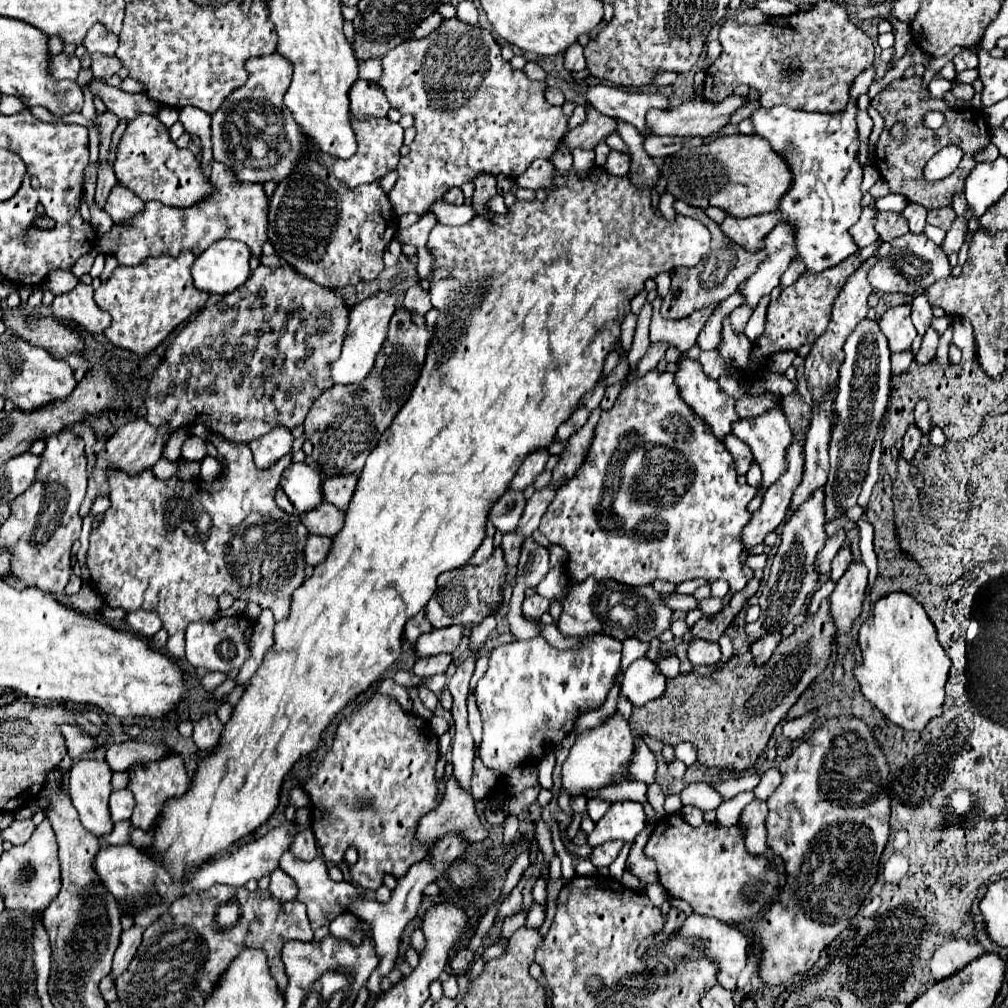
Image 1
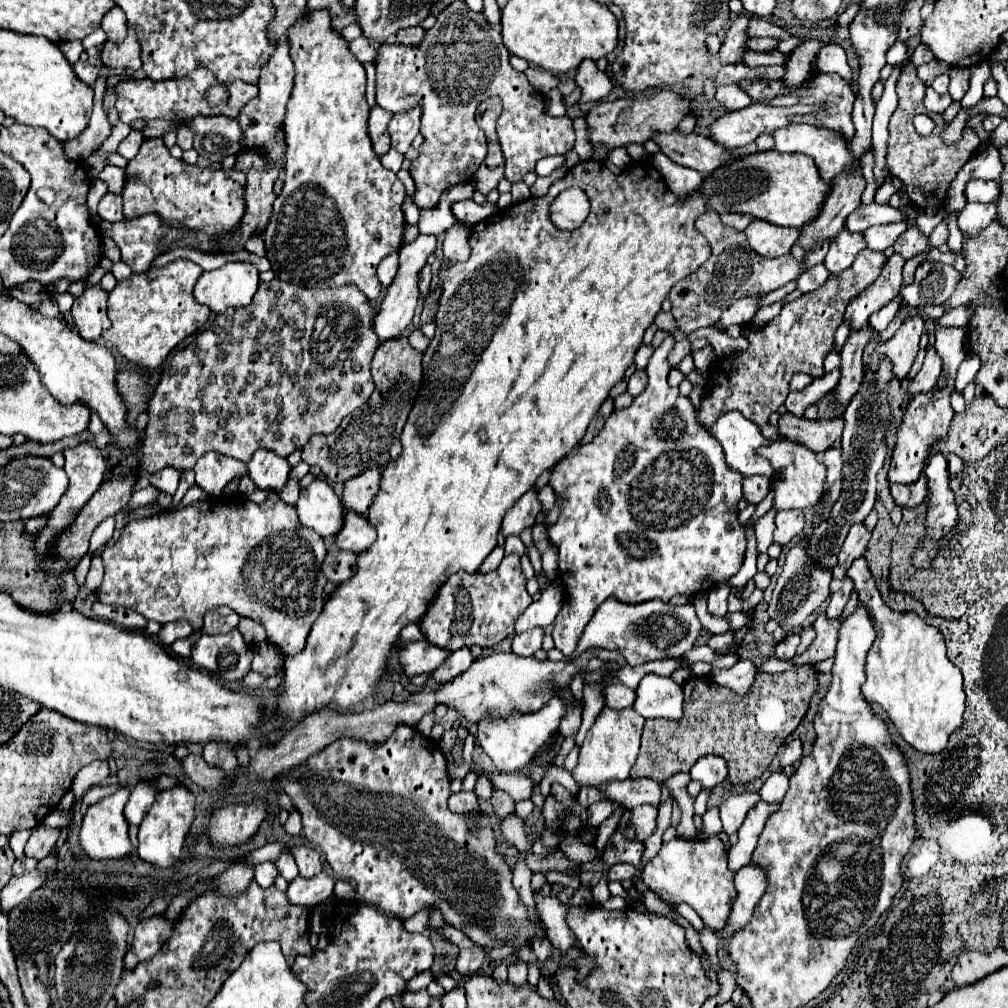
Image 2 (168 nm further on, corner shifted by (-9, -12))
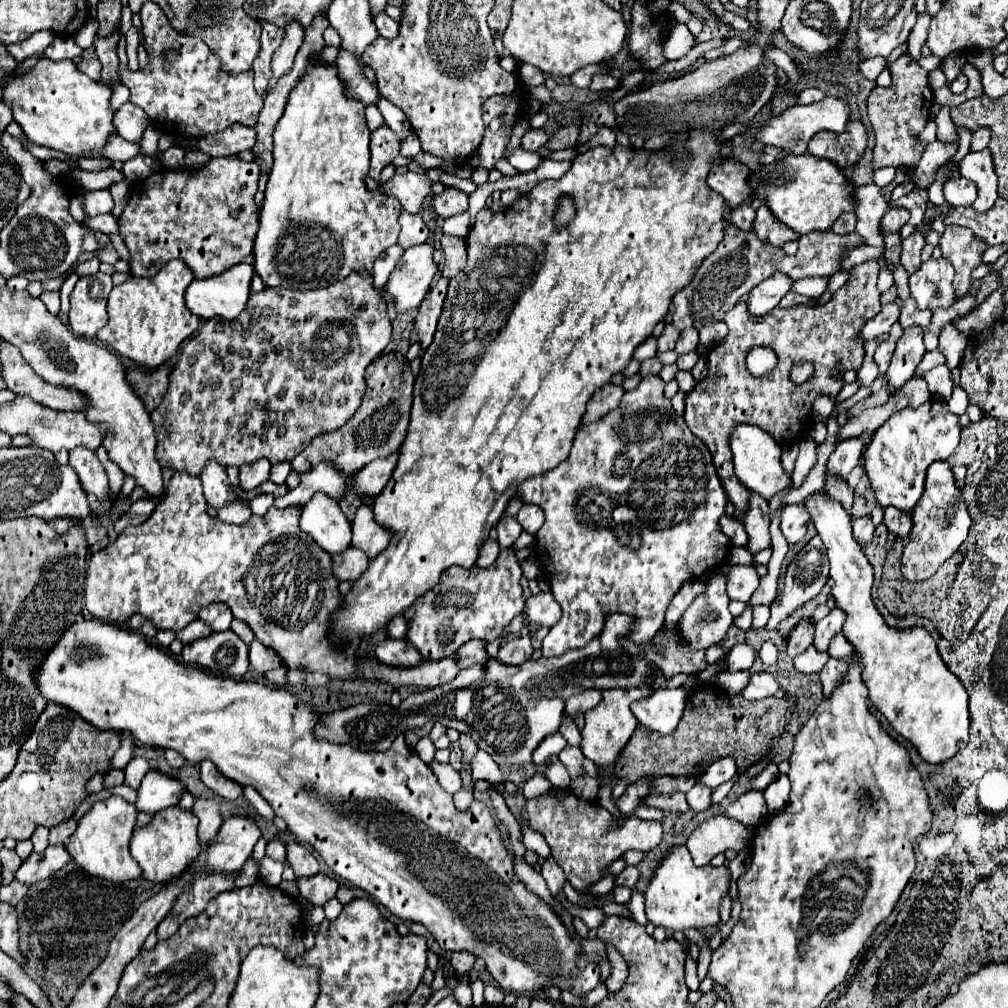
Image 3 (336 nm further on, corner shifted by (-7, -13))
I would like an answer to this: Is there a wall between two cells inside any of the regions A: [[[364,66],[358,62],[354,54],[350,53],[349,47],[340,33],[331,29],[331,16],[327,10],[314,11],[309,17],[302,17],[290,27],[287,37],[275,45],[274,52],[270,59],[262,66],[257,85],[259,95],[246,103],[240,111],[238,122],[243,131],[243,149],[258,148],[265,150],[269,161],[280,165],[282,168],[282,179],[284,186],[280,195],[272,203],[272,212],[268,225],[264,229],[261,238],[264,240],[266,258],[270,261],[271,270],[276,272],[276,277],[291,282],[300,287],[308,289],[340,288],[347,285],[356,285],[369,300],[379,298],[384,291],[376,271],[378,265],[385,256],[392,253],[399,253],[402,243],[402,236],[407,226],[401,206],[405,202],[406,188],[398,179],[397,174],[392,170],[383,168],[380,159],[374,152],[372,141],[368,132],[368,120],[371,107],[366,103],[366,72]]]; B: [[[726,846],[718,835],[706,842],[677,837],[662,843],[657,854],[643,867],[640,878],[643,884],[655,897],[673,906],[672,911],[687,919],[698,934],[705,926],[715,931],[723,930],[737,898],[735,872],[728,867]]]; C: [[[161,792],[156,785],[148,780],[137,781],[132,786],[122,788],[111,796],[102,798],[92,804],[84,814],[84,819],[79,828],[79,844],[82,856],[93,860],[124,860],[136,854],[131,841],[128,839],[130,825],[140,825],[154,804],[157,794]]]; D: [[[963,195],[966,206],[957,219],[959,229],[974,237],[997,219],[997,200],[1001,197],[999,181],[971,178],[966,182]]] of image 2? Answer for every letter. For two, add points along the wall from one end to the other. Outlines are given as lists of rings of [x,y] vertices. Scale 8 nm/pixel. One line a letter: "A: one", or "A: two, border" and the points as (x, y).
A: two, border (287, 36), (293, 84), (282, 121), (285, 142), (282, 168)
B: two, border (672, 905), (685, 902), (705, 925)
C: two, border (130, 786), (128, 799), (122, 810), (125, 819), (130, 824)
D: two, border (996, 202), (981, 202), (967, 203)

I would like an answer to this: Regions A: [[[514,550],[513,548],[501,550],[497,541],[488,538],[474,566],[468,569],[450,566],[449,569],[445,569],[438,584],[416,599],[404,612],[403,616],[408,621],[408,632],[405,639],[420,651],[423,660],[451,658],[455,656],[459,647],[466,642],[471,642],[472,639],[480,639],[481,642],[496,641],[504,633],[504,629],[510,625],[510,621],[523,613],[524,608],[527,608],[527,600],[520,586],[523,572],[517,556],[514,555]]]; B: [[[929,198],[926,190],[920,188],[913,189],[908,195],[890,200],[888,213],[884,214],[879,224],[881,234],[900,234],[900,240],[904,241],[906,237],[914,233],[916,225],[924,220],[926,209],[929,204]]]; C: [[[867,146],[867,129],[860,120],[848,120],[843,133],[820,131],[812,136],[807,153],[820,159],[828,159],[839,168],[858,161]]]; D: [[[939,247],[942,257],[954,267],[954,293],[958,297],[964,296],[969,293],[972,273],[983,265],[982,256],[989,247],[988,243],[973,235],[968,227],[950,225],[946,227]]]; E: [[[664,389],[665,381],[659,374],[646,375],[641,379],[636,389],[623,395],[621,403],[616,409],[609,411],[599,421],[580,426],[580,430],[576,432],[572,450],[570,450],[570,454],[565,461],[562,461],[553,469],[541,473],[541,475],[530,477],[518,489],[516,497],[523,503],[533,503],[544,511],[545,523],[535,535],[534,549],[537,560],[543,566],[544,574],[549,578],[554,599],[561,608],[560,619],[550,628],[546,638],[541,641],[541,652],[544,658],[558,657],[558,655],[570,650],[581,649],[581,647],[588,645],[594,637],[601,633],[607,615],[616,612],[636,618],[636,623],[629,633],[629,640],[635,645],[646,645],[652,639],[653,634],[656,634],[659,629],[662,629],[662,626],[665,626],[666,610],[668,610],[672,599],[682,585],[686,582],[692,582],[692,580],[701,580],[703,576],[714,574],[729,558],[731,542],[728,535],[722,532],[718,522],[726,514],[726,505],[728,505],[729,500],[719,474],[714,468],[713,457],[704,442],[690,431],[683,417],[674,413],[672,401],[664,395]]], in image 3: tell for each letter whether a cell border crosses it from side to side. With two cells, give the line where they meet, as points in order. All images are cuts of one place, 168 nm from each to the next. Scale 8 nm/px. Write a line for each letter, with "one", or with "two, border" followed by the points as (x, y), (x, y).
A: two, border (500, 549), (490, 566), (481, 568), (475, 565)
B: two, border (892, 208), (895, 206), (904, 207), (910, 216), (901, 227), (899, 233)
C: one
D: one
E: one

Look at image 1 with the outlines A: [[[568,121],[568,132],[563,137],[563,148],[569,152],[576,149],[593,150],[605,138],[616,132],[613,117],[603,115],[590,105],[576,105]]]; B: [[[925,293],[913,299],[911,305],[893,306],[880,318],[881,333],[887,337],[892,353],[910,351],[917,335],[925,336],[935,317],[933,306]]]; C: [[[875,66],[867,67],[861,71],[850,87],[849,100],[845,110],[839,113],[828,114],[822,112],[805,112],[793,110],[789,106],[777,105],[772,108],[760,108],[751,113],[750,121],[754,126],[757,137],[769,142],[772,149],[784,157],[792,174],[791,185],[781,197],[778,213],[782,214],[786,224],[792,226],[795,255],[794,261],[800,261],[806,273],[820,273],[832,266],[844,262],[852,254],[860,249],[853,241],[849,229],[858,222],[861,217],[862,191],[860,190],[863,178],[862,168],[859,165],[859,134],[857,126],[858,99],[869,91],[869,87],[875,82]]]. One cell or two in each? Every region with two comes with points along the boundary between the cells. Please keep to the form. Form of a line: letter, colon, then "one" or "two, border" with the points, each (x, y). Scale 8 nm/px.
A: two, border (585, 105), (585, 120), (568, 131)
B: two, border (911, 305), (910, 321), (918, 334)
C: one

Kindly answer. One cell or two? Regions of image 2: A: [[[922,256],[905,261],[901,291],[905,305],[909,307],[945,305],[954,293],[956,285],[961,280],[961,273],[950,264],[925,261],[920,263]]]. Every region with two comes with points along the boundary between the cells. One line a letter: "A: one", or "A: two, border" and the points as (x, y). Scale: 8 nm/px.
A: two, border (921, 263), (914, 270), (913, 281), (901, 287)

